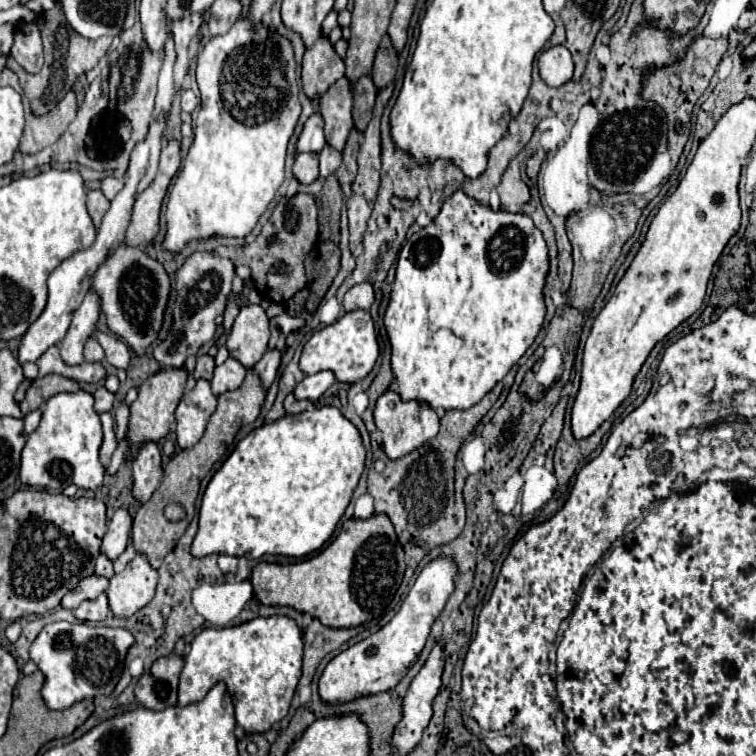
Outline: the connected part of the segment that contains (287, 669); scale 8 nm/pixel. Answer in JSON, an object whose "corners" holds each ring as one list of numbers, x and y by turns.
{"corners":[[257,617,235,627,203,629,195,635,185,655,177,705,185,707,201,701,215,683,223,681,235,705,237,725,241,725,245,733,265,733,289,711,301,675,301,659,303,635,289,617]]}

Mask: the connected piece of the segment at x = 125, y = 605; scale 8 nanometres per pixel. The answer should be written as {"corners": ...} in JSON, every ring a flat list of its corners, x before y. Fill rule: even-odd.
{"corners":[[139,553,121,573,111,577,111,585,107,589,111,611,119,617,129,617,145,607,155,595,157,579,157,569,151,567,145,553]]}

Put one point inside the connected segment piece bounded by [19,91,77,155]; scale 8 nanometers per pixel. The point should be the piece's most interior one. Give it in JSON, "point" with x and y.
{"point":[39,132]}

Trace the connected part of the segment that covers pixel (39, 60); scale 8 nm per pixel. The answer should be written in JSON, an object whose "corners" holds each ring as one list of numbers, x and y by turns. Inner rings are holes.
{"corners":[[35,23,19,25,15,31,15,43,11,47,11,57,23,65,29,73,39,73,43,67,43,47,41,35]]}

